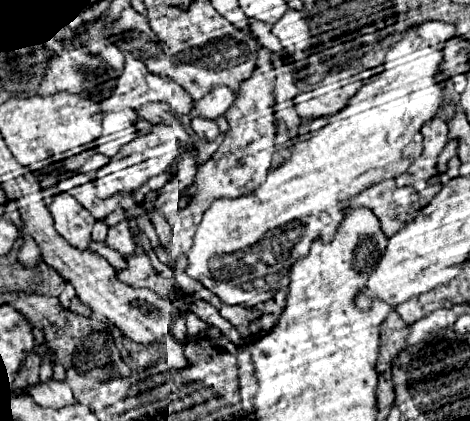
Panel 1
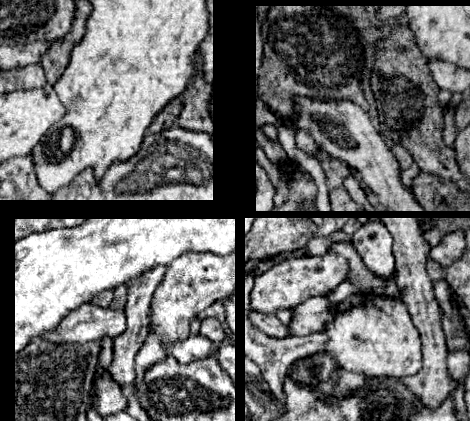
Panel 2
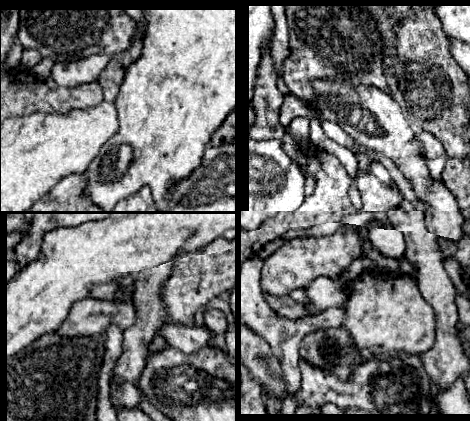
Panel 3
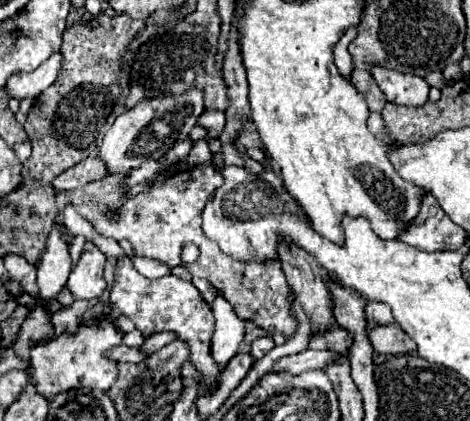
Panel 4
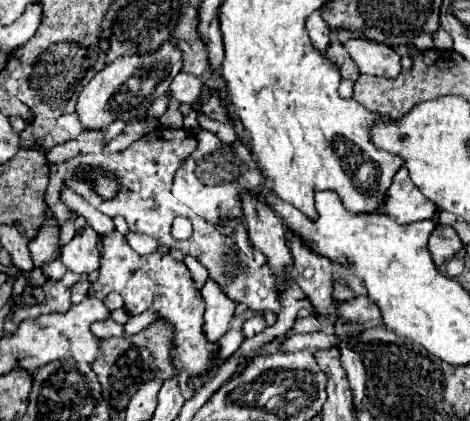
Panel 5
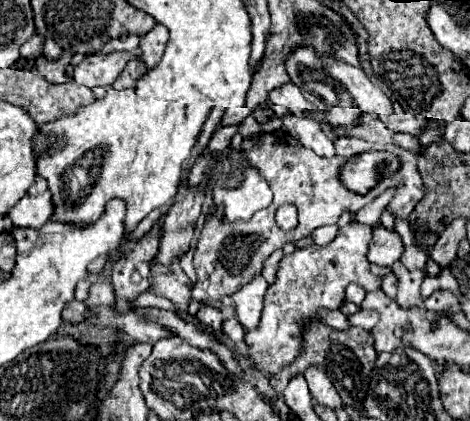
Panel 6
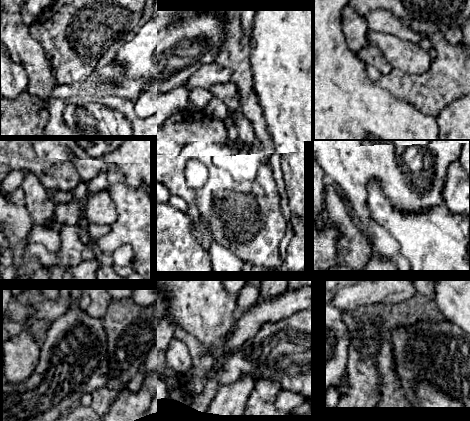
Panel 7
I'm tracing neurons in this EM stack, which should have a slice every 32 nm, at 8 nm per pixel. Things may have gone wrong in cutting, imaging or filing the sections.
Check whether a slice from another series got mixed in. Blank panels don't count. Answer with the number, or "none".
none

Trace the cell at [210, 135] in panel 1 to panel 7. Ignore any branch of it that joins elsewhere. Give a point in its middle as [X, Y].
[273, 286]

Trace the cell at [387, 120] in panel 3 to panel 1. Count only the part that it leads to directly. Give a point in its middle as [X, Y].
[142, 316]

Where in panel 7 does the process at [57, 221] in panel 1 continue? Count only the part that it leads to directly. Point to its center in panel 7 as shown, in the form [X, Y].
[100, 209]

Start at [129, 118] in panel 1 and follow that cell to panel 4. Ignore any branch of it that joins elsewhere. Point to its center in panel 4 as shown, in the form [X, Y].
[134, 339]

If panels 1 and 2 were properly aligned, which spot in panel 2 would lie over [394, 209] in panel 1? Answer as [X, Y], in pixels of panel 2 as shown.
[19, 178]

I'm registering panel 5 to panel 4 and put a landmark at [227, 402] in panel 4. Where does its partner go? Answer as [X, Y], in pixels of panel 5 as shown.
[214, 380]

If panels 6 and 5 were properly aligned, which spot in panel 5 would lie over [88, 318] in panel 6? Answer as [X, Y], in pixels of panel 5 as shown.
[354, 313]

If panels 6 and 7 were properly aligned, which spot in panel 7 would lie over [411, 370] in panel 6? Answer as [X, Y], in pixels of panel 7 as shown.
[70, 335]

